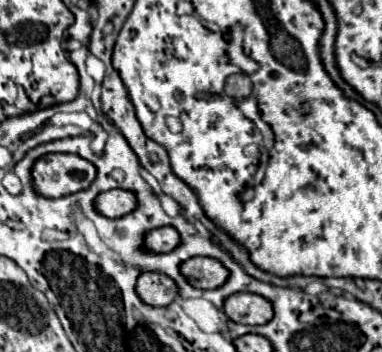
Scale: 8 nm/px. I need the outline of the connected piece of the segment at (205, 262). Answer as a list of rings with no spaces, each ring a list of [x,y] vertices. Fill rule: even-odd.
[[[190,257],[180,265],[180,273],[196,289],[216,289],[228,279],[228,269],[210,257]]]

